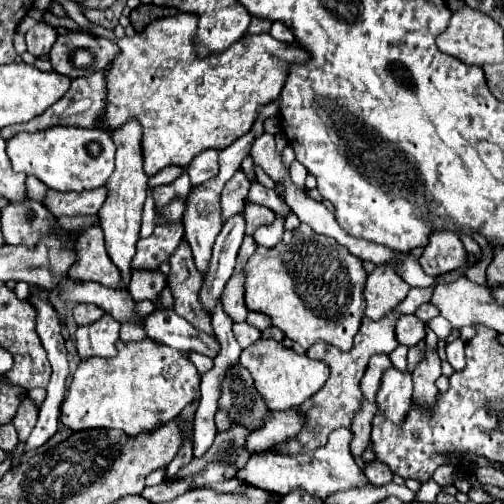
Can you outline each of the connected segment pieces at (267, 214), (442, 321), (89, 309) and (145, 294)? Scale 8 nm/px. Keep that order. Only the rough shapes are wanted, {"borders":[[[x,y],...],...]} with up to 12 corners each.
{"borders":[[[246,204],[246,232],[272,224],[274,212],[260,204]],[[442,316],[428,322],[440,340],[452,334],[450,322]],[[76,306],[76,324],[92,324],[104,316],[96,306]],[[160,270],[132,274],[134,300],[156,300],[166,286]]]}

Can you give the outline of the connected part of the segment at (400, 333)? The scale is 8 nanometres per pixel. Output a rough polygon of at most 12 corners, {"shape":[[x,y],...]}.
{"shape":[[404,314],[396,324],[396,338],[404,346],[418,344],[426,324]]}

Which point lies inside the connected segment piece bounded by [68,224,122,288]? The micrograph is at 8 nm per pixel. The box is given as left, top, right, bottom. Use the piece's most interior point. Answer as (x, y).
(92, 262)

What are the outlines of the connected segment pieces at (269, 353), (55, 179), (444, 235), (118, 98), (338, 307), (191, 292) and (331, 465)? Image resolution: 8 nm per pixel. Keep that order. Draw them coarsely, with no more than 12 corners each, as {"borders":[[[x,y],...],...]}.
{"borders":[[[262,338],[244,348],[270,412],[302,404],[330,376],[326,362]],[[106,130],[20,132],[14,172],[60,192],[104,186],[114,172]],[[434,230],[418,262],[438,276],[460,268],[466,250],[456,232]],[[196,14],[114,40],[108,130],[138,118],[144,170],[250,132],[298,42],[246,34],[198,58]],[[306,224],[246,264],[246,306],[350,350],[366,270]],[[190,244],[170,258],[168,286],[174,310],[200,332],[214,336],[212,318],[198,298],[202,278]],[[350,428],[292,456],[252,454],[234,478],[322,500],[370,486]]]}

